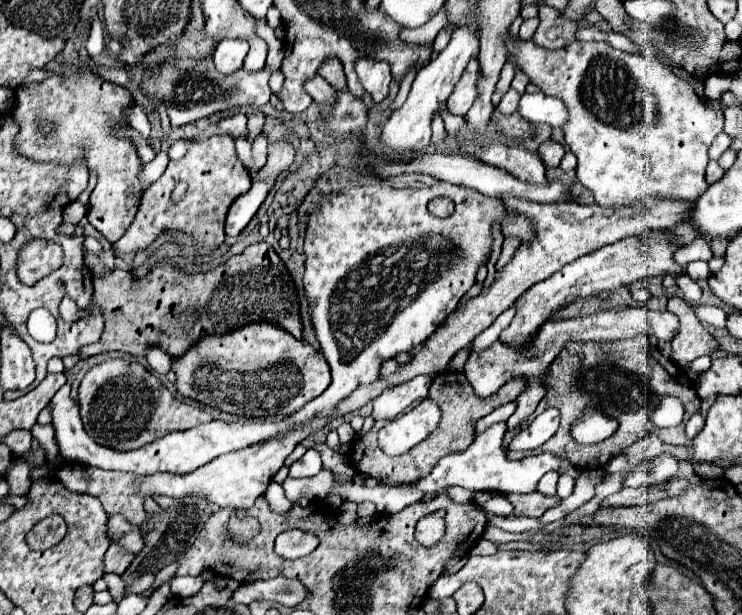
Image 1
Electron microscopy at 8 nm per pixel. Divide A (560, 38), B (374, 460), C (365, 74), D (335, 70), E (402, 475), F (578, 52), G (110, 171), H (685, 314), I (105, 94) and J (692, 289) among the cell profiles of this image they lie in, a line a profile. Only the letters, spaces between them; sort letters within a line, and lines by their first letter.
A
B E
C
D
F
G I
H
J

